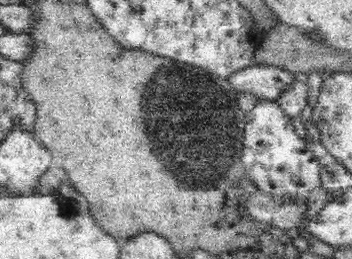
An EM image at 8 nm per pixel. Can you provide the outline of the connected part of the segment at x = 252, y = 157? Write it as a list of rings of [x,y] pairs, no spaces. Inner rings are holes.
[[[258,99],[251,112],[245,112],[244,152],[247,175],[258,191],[272,195],[284,195],[286,200],[306,200],[320,186],[319,160],[312,149],[296,133],[292,117],[277,101]]]

